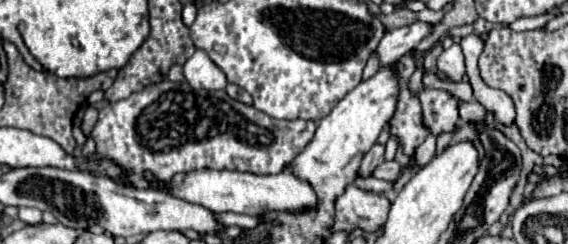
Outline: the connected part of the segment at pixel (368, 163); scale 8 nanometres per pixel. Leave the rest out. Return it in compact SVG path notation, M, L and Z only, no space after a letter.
M374 144L374 146L368 150L368 154L364 156L364 160L362 160L360 176L362 176L362 178L372 176L372 172L376 170L376 166L380 166L382 162L384 162L384 146Z

